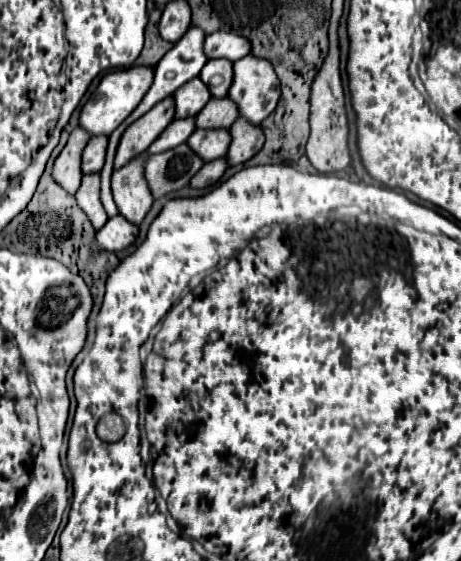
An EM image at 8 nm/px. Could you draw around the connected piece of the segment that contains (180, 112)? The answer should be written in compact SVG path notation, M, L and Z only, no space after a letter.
M199 78L183 84L175 94L175 118L189 118L189 116L197 116L199 110L203 110L203 106L211 100L211 94L207 90L207 86L203 86L203 82Z

